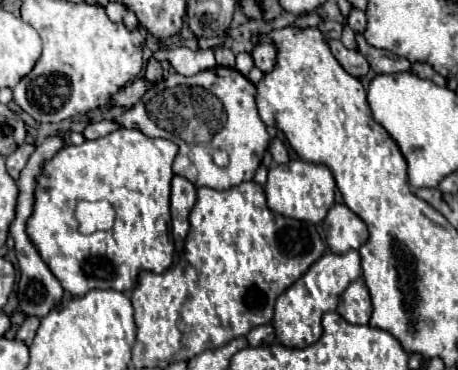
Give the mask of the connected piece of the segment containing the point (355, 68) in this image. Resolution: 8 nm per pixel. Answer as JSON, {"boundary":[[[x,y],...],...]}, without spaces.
{"boundary":[[[327,40],[331,54],[337,62],[351,74],[351,76],[365,76],[367,74],[367,60],[357,50],[347,50],[341,40]]]}

